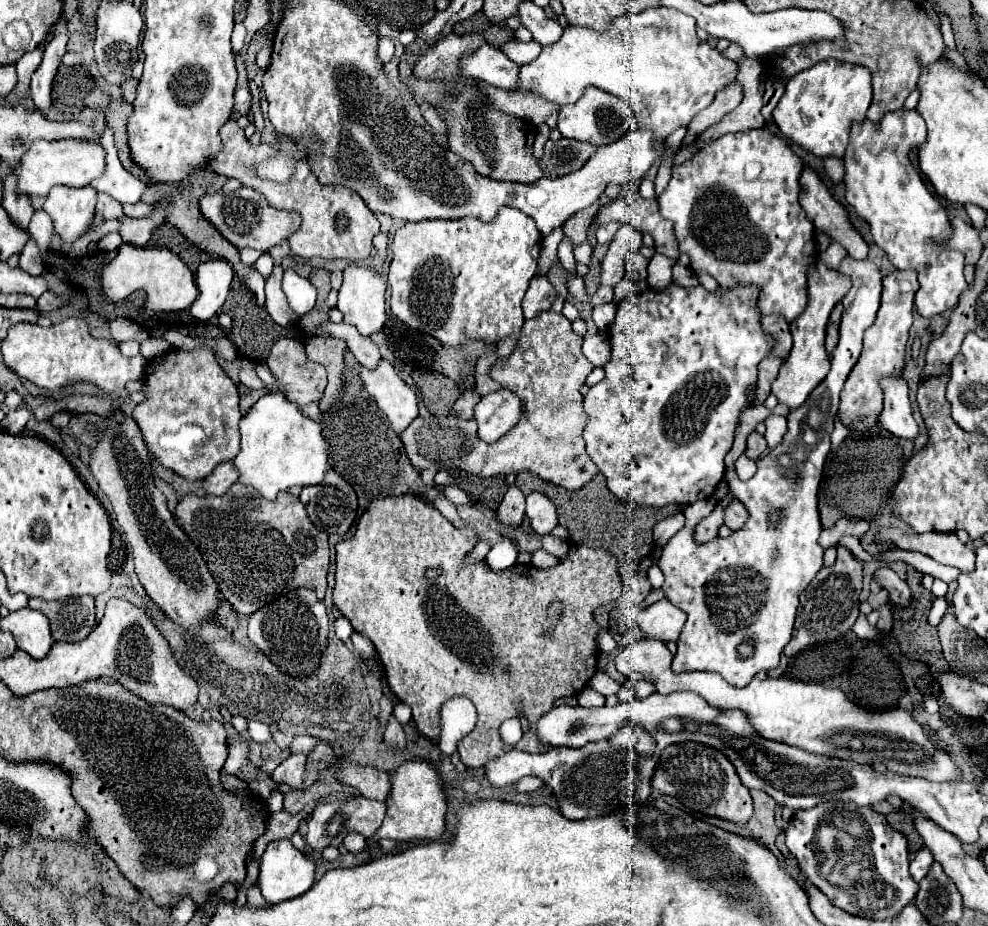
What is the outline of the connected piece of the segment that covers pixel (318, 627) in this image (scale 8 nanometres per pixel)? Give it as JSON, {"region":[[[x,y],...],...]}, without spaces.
{"region":[[[294,589],[264,605],[248,619],[248,639],[256,651],[264,653],[286,675],[312,675],[328,649],[328,615],[314,591]]]}

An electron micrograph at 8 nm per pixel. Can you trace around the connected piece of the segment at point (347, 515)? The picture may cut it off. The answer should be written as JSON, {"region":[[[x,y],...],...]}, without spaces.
{"region":[[[328,471],[320,485],[304,487],[300,493],[310,521],[328,535],[344,535],[352,527],[358,511],[356,493],[336,471]]]}

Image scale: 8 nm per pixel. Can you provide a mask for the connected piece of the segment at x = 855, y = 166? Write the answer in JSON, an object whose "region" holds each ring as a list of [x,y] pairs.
{"region":[[[898,109],[888,113],[880,123],[862,121],[852,123],[850,129],[850,143],[844,153],[844,185],[846,185],[846,201],[856,209],[856,213],[870,225],[874,243],[888,255],[890,263],[898,269],[914,267],[918,271],[918,283],[920,289],[916,293],[916,309],[922,317],[932,319],[934,315],[940,315],[952,307],[956,307],[958,297],[962,291],[966,291],[968,283],[964,279],[964,255],[958,251],[940,251],[932,245],[934,239],[946,239],[950,229],[948,217],[944,207],[930,195],[924,181],[920,179],[918,169],[912,165],[910,153],[918,151],[920,143],[926,139],[926,125],[922,115],[916,109]]]}

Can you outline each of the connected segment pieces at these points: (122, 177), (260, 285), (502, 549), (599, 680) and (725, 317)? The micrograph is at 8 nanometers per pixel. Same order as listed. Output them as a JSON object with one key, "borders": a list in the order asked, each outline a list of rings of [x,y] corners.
{"borders":[[[[108,127],[104,129],[100,143],[106,151],[106,169],[104,169],[104,175],[100,179],[94,179],[90,185],[96,191],[112,195],[120,203],[140,203],[148,185],[144,185],[144,181],[136,179],[120,165],[116,147],[114,147],[114,137]]],[[[252,273],[252,275],[250,275],[250,287],[254,289],[256,305],[258,305],[260,309],[264,309],[264,279],[262,279],[258,273]]],[[[504,533],[502,539],[496,545],[492,545],[490,553],[486,555],[486,563],[494,571],[504,571],[518,561],[518,555],[520,555],[518,543],[514,539],[510,539],[508,533]]],[[[598,671],[598,673],[592,677],[590,687],[592,687],[594,691],[602,693],[604,697],[608,697],[608,695],[616,695],[618,689],[620,689],[620,685],[618,685],[616,681],[612,681],[610,677],[606,677],[606,673],[602,673],[602,671]]],[[[670,285],[668,293],[656,293],[652,289],[646,289],[644,293],[640,291],[628,295],[620,303],[616,311],[616,319],[610,327],[610,345],[612,345],[612,357],[604,367],[606,377],[600,383],[596,383],[584,397],[584,411],[588,413],[588,423],[584,429],[586,451],[590,459],[596,463],[598,471],[606,477],[608,489],[618,499],[636,503],[640,507],[666,507],[666,505],[682,505],[682,503],[692,505],[696,501],[708,499],[724,477],[724,455],[732,447],[734,425],[740,407],[746,403],[746,391],[752,383],[756,383],[758,363],[770,353],[772,347],[772,339],[764,337],[760,327],[760,313],[756,311],[756,287],[738,287],[732,291],[718,289],[716,293],[708,293],[702,285],[698,285],[694,287],[694,291],[688,293],[678,285]]]]}

